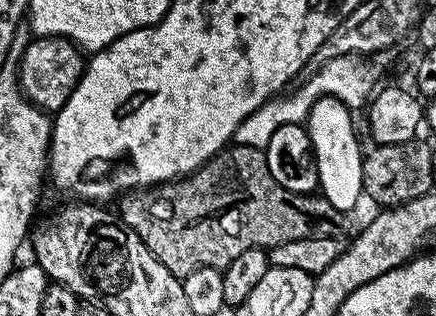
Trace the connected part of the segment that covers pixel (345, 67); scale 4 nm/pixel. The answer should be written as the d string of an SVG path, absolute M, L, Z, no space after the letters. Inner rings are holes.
M381 50L375 54L341 54L328 60L324 68L320 68L311 78L301 83L303 86L295 94L283 93L281 96L271 98L260 108L256 108L256 112L252 112L252 116L248 116L248 120L244 120L240 128L236 128L233 141L239 146L251 146L262 150L268 144L268 140L272 140L276 128L284 124L305 123L312 104L316 104L316 100L321 98L338 98L354 112L358 112L363 105L362 110L371 101L376 87L382 82L380 81L382 73L390 66L390 56L392 56L390 50Z

